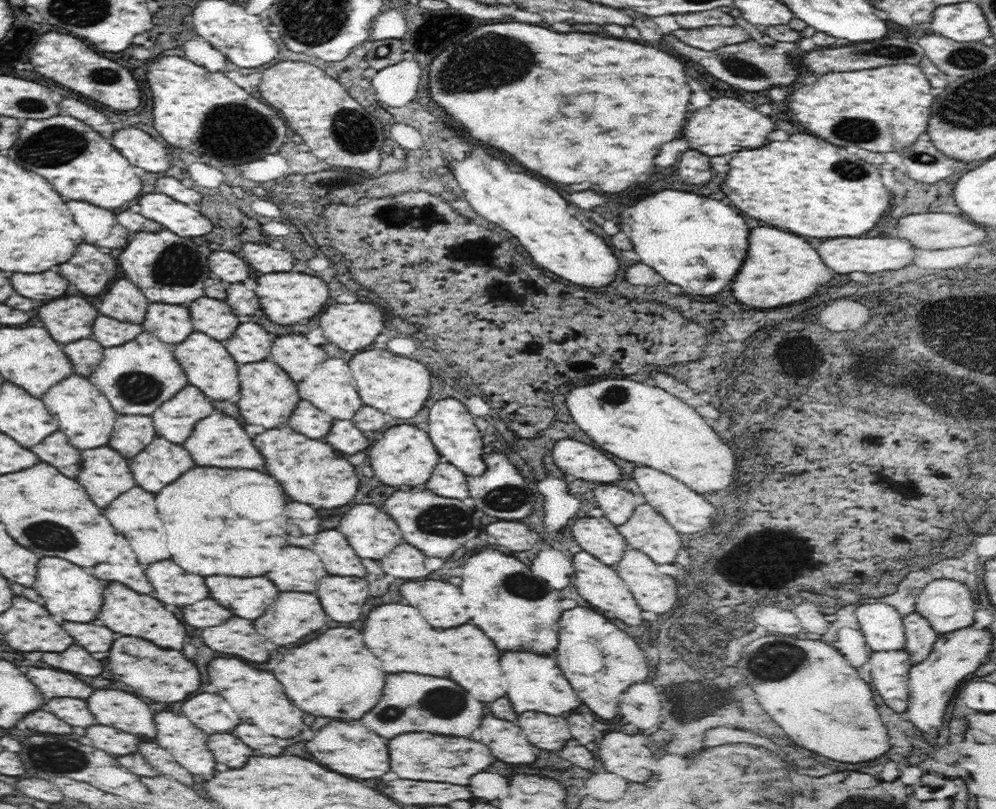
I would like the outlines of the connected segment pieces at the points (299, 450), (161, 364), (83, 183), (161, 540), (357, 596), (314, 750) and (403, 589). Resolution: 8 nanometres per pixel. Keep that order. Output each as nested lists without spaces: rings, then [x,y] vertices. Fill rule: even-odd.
[[[274,428],[258,434],[254,438],[254,446],[264,456],[268,474],[274,476],[284,486],[284,492],[296,502],[318,508],[338,508],[352,502],[358,492],[356,468],[348,464],[344,456],[338,456],[330,444],[310,440],[296,434],[292,428]]]
[[[142,332],[118,348],[106,348],[100,366],[90,376],[90,382],[98,386],[102,396],[106,396],[118,414],[136,416],[152,416],[162,404],[172,400],[190,384],[184,368],[174,358],[172,346],[160,342],[150,332]]]
[[[64,114],[42,120],[24,120],[14,148],[8,150],[8,158],[18,166],[44,176],[66,202],[84,200],[114,212],[134,200],[142,190],[142,182],[130,160],[112,146],[112,140],[104,138],[82,120]]]
[[[132,488],[128,490],[126,494],[118,496],[118,500],[114,500],[106,510],[104,514],[108,516],[108,520],[112,522],[112,526],[116,528],[116,532],[124,538],[130,540],[130,546],[132,550],[136,552],[138,560],[142,564],[154,564],[154,562],[160,562],[160,560],[166,560],[170,558],[170,552],[168,552],[168,542],[166,542],[166,534],[164,534],[164,524],[160,522],[158,514],[156,514],[156,506],[154,506],[154,494],[150,492],[144,492],[142,488]],[[140,510],[140,512],[136,512]],[[138,516],[138,518],[136,518]]]
[[[326,576],[318,584],[318,598],[334,622],[354,622],[362,616],[368,582],[354,576]]]
[[[318,718],[312,730],[314,730],[314,738],[306,742],[306,748],[318,760],[318,764],[324,764],[334,772],[354,776],[360,780],[380,778],[390,770],[386,740],[382,740],[378,734],[368,730],[360,720],[342,722],[342,720]]]
[[[406,582],[400,586],[400,594],[406,604],[416,606],[434,628],[456,628],[470,620],[468,610],[462,606],[462,594],[448,582]]]

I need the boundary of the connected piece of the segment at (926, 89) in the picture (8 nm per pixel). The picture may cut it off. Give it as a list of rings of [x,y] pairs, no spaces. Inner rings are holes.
[[[896,64],[896,66],[884,66],[884,68],[864,68],[858,72],[828,72],[818,82],[808,86],[796,86],[790,90],[790,108],[798,116],[800,124],[814,136],[824,138],[830,144],[836,146],[858,146],[866,148],[870,152],[894,152],[902,150],[918,140],[918,136],[928,126],[930,106],[934,102],[934,96],[930,94],[934,86],[930,86],[930,80],[926,80],[926,74],[916,64]],[[870,128],[880,128],[880,138],[870,138]]]

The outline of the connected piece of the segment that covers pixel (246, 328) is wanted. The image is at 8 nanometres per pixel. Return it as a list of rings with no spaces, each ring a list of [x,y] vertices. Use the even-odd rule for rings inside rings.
[[[248,322],[238,326],[234,336],[222,344],[226,346],[226,352],[242,366],[250,362],[260,362],[264,358],[270,360],[268,356],[272,356],[270,348],[274,344],[274,338],[260,324]]]

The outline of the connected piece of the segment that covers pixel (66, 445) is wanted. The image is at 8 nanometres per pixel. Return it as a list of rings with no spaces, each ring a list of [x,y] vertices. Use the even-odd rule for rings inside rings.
[[[54,432],[50,434],[46,440],[42,440],[40,444],[30,448],[42,462],[46,462],[48,466],[58,468],[64,476],[76,478],[76,474],[80,472],[80,456],[82,452],[76,450],[66,434],[62,432]]]

